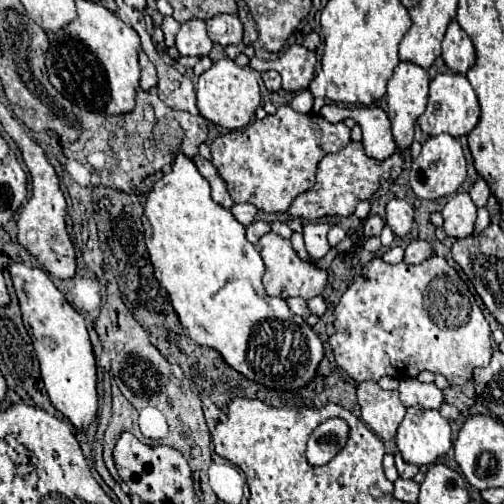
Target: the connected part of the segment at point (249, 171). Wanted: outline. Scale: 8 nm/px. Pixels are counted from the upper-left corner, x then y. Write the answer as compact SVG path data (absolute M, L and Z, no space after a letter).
M282 105L276 115L266 115L252 125L216 137L210 151L212 163L236 203L252 203L264 213L284 213L296 195L314 185L320 159L348 143L350 127L344 123L328 123L318 115L296 113L290 105Z

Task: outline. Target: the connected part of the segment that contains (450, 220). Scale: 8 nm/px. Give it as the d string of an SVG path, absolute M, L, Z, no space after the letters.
M466 191L456 193L442 209L444 231L450 237L468 237L476 221L476 205Z

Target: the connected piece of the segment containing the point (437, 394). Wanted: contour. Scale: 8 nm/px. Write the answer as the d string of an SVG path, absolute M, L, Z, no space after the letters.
M402 379L398 393L406 407L438 409L444 403L442 391L434 383L420 383L418 379Z

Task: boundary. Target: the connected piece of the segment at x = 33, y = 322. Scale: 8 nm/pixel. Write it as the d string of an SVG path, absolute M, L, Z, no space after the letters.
M12 263L10 275L12 275L14 291L20 301L24 325L32 331L32 345L36 349L42 381L48 391L50 403L66 419L70 419L70 423L78 431L82 431L96 419L98 413L96 359L84 319L54 287L54 283L50 281L44 269L26 267L24 263Z

